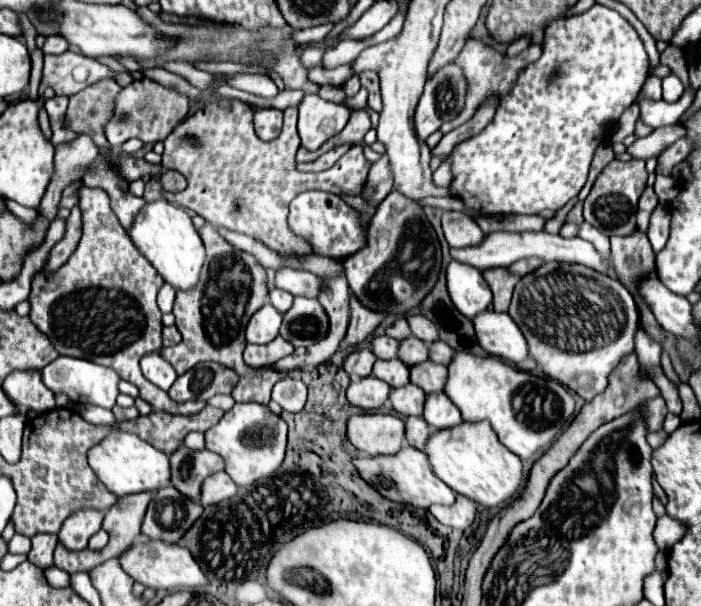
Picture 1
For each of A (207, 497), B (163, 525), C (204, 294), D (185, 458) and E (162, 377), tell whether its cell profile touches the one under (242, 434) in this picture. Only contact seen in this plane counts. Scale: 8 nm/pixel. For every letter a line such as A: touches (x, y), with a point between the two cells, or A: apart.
A: touches (231, 478)
B: apart
C: touches (252, 401)
D: touches (216, 454)
E: apart

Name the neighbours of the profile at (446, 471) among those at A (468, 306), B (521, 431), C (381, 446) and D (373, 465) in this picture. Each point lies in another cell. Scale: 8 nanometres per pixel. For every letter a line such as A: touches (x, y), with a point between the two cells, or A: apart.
A: apart
B: touches (496, 436)
C: apart
D: touches (435, 474)

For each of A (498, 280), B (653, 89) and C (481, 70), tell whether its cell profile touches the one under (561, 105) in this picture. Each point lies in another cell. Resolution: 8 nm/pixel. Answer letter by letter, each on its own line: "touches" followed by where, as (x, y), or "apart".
A: apart
B: touches (642, 85)
C: touches (522, 70)

